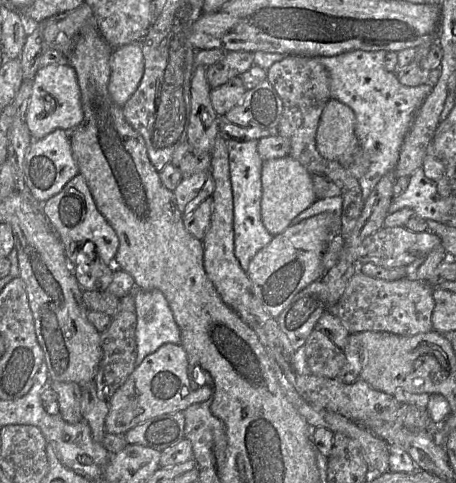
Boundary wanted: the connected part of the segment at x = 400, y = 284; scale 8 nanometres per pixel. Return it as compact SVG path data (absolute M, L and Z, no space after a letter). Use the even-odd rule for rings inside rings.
M358 269L350 279L342 297L330 309L350 334L365 331L385 332L400 336L414 336L434 330L432 313L435 307L433 290L430 284L401 278L386 281L373 278Z

